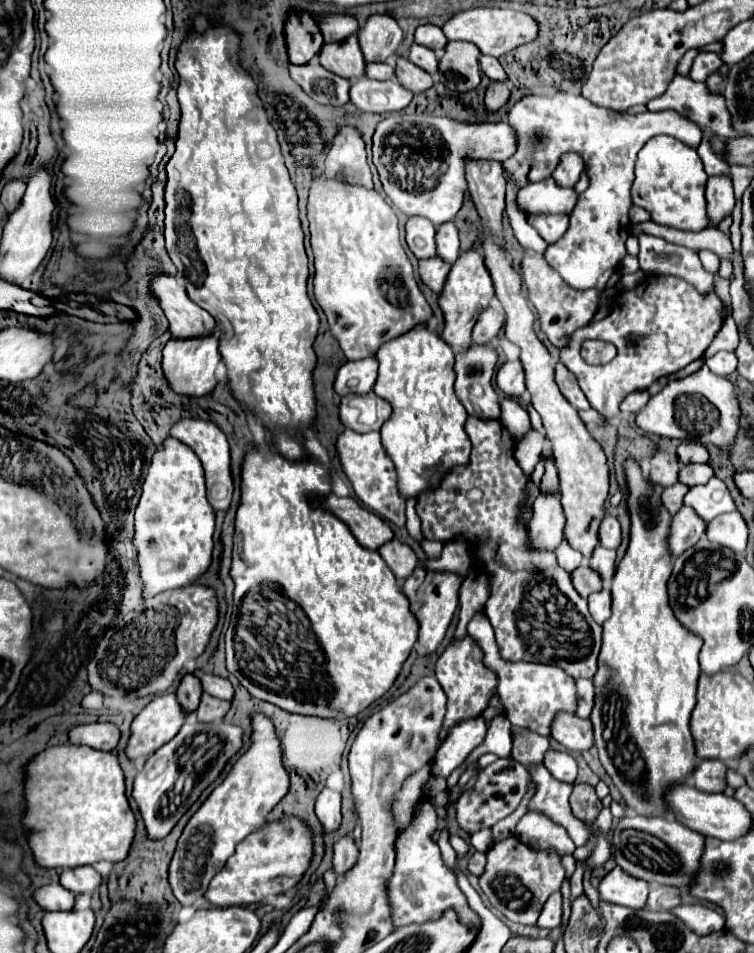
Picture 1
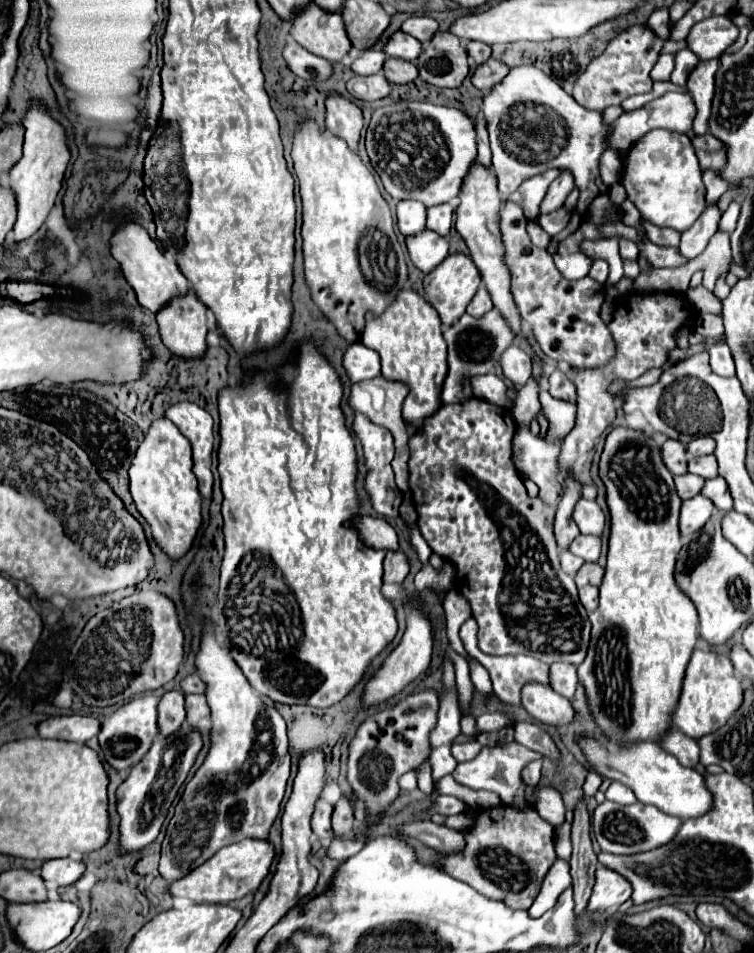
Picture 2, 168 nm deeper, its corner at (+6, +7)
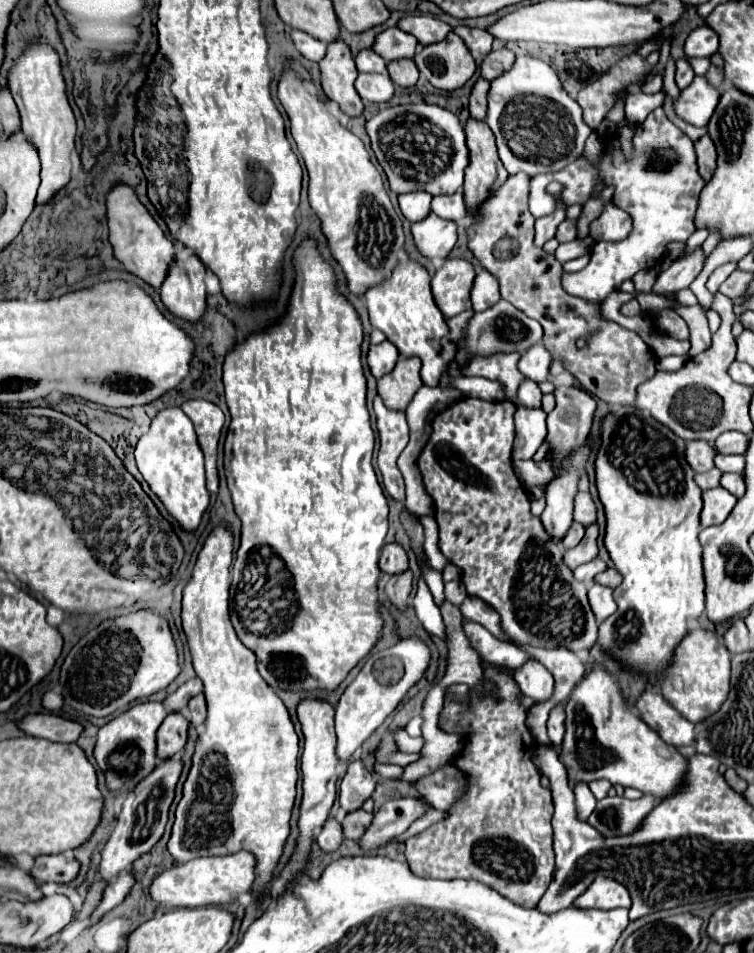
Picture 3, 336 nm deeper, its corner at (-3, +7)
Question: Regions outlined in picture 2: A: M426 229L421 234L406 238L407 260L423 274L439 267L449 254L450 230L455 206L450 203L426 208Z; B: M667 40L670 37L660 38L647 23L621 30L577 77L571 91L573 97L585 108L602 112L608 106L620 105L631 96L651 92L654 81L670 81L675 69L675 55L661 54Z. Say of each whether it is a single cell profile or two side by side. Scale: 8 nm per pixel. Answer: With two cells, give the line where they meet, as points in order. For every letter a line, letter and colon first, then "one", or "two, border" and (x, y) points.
A: two, border (426, 229), (434, 231), (439, 236), (449, 240)
B: two, border (661, 54), (656, 59), (649, 73), (653, 81)

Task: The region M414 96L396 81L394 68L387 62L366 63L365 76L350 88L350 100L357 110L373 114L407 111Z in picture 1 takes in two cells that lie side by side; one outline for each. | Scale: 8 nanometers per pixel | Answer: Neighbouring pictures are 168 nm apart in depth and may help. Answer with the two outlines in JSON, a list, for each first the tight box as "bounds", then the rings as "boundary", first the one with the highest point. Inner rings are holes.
[{"bounds":[365,62,394,81],"boundary":[[[371,62],[365,65],[365,76],[377,81],[394,80],[394,68],[387,62]]]},{"bounds":[350,76,414,114],"boundary":[[[362,76],[358,83],[355,83],[350,88],[350,100],[357,106],[358,111],[369,112],[373,114],[393,114],[393,112],[407,111],[409,104],[412,104],[414,100],[414,93],[402,87],[396,79],[377,81],[374,79],[368,79],[366,76]]]}]

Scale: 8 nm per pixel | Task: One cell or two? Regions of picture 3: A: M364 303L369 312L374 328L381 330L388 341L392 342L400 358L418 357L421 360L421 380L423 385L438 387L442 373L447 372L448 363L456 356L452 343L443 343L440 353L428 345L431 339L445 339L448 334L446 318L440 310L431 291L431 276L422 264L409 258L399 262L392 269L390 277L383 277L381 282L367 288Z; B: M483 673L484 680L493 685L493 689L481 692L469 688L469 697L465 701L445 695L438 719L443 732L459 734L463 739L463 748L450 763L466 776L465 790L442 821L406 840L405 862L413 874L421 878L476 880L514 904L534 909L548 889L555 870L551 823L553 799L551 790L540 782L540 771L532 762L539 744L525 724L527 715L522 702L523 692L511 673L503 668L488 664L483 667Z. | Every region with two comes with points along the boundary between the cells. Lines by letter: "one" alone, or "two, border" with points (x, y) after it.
A: one
B: one

